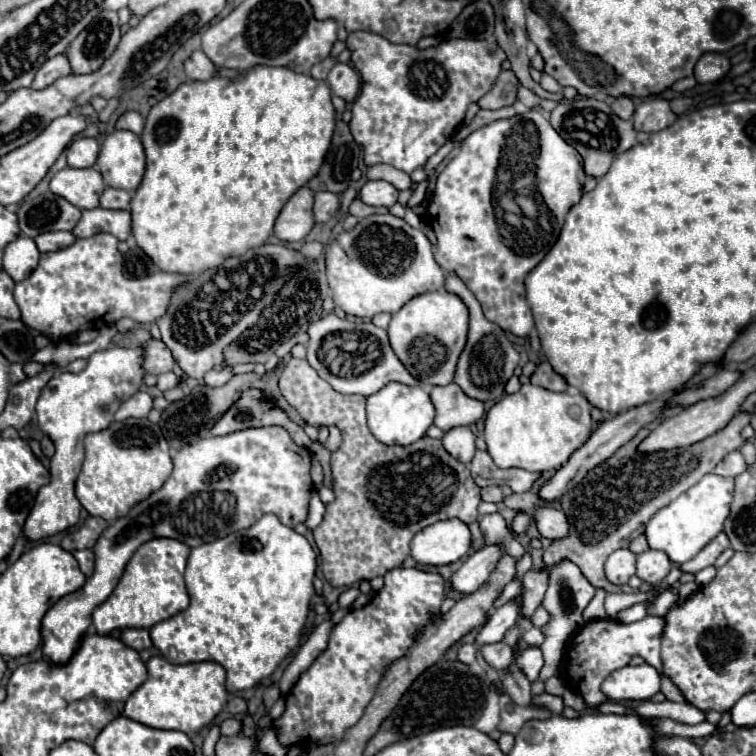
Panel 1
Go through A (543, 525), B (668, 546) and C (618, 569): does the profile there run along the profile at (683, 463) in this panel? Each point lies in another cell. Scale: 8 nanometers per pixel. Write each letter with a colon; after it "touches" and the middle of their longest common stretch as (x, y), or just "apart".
A: touches (568, 525)
B: touches (675, 499)
C: touches (604, 566)

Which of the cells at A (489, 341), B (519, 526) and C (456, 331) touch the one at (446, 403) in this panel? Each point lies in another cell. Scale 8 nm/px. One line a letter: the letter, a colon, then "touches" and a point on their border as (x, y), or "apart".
A: touches (466, 394)
B: apart
C: touches (440, 385)

